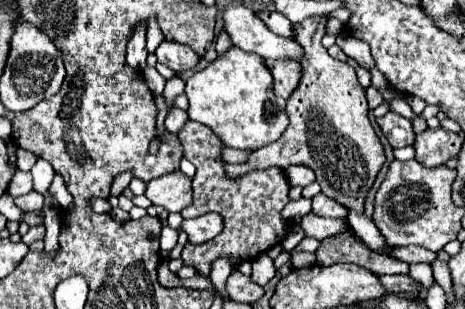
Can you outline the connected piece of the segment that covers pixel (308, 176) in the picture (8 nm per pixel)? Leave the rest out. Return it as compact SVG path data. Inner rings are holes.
M289 166L285 170L285 174L287 174L291 186L307 186L307 184L315 182L313 170L311 168L305 168L305 166Z

